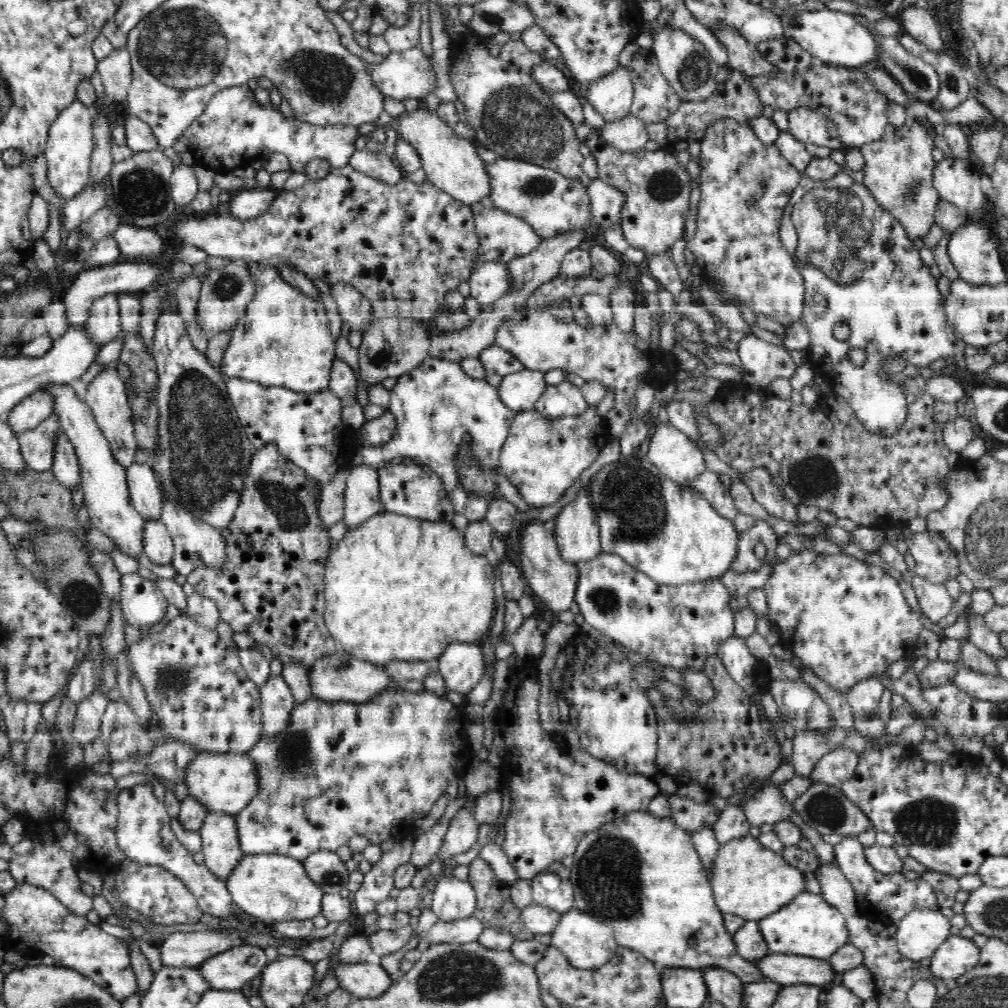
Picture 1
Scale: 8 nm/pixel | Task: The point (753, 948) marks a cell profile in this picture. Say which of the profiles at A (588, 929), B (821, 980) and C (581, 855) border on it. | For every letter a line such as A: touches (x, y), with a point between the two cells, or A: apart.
A: apart
B: touches (761, 957)
C: touches (739, 953)

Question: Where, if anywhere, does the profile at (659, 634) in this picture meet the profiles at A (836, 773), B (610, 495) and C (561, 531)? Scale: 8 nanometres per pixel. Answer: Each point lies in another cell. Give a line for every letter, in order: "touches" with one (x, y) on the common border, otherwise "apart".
A: apart
B: touches (651, 577)
C: touches (590, 559)

